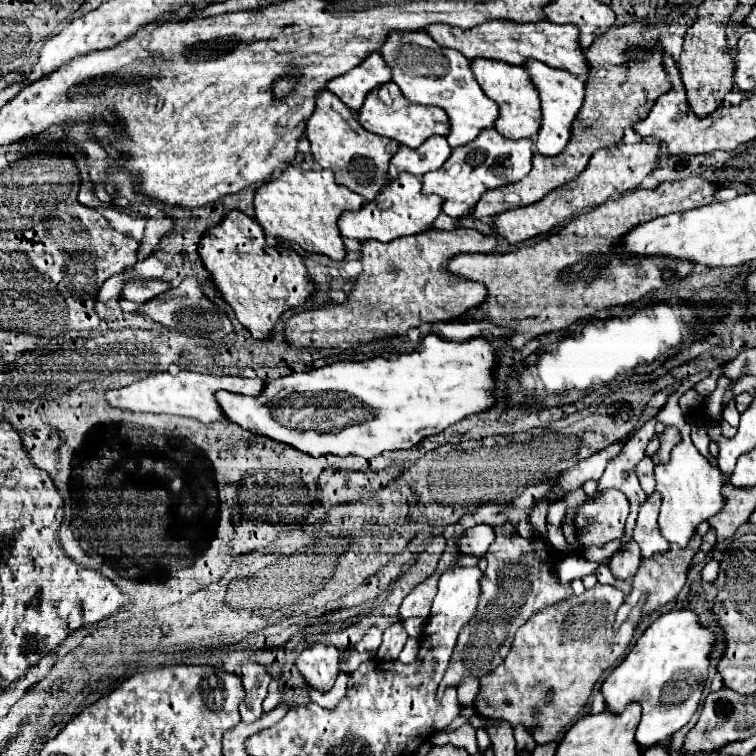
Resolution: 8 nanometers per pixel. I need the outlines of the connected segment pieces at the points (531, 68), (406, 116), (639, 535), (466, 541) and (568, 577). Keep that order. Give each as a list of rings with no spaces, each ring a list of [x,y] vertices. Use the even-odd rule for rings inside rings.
[[[529,60],[529,62],[525,62],[525,70],[529,72],[529,76],[539,92],[539,100],[541,100],[541,128],[539,128],[539,136],[537,136],[537,152],[545,154],[545,156],[561,154],[569,140],[571,122],[583,104],[585,82],[579,76],[569,74],[567,70],[551,68],[551,66],[545,66],[543,62]]]
[[[389,82],[389,94],[391,94],[391,104],[383,104],[377,96],[377,88],[369,92],[369,96],[365,98],[365,104],[361,106],[361,110],[357,112],[357,120],[359,124],[373,132],[373,134],[379,134],[379,136],[387,136],[387,138],[393,138],[397,140],[399,144],[405,144],[409,148],[417,148],[421,146],[429,136],[433,134],[441,134],[441,136],[447,136],[449,132],[449,120],[447,120],[447,114],[441,110],[441,108],[435,108],[435,106],[419,106],[419,104],[411,104],[409,100],[403,98],[401,90],[397,88],[397,84]]]
[[[651,494],[647,498],[647,502],[641,506],[639,516],[637,516],[637,524],[633,528],[633,540],[639,544],[643,558],[655,554],[655,552],[669,550],[669,542],[661,536],[659,526],[657,526],[659,504],[661,504],[659,494]]]
[[[481,524],[481,526],[473,526],[469,530],[465,530],[465,534],[461,536],[459,544],[459,552],[461,554],[473,554],[473,556],[483,556],[485,550],[489,548],[489,544],[495,540],[495,530],[493,526]]]
[[[567,554],[567,556],[561,556],[559,562],[555,564],[555,578],[561,586],[567,586],[575,578],[583,578],[587,574],[593,574],[597,566],[599,564],[587,562],[579,554]]]

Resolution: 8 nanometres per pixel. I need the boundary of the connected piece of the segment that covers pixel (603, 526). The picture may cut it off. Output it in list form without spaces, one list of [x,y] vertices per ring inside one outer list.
[[[603,490],[597,498],[587,500],[581,508],[567,510],[567,514],[563,516],[561,530],[563,530],[565,538],[567,538],[567,542],[573,546],[573,550],[577,550],[577,546],[581,550],[585,550],[585,548],[589,548],[593,544],[603,546],[609,540],[621,538],[627,516],[629,516],[629,500],[625,498],[625,494],[621,494],[621,490]]]

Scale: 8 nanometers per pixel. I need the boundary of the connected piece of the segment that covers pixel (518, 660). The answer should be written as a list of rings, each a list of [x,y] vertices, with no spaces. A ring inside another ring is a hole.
[[[597,584],[581,596],[561,600],[547,610],[533,614],[515,634],[513,648],[503,664],[493,674],[479,678],[481,690],[475,698],[475,710],[485,718],[507,720],[511,726],[531,726],[533,708],[539,712],[533,730],[537,744],[547,744],[581,712],[587,704],[601,672],[615,666],[627,652],[636,627],[642,621],[641,609],[646,597],[633,608],[621,628],[613,630],[613,620],[625,594],[607,584]],[[547,690],[553,690],[553,700],[547,702]]]

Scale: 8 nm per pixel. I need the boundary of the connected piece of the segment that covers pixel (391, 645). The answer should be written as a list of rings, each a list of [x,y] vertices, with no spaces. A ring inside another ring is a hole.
[[[401,622],[389,626],[389,628],[383,632],[383,644],[379,646],[377,656],[379,656],[379,658],[385,658],[385,660],[397,660],[397,656],[399,656],[399,652],[403,650],[407,638],[409,638],[409,634],[405,632],[405,628],[403,628]]]

